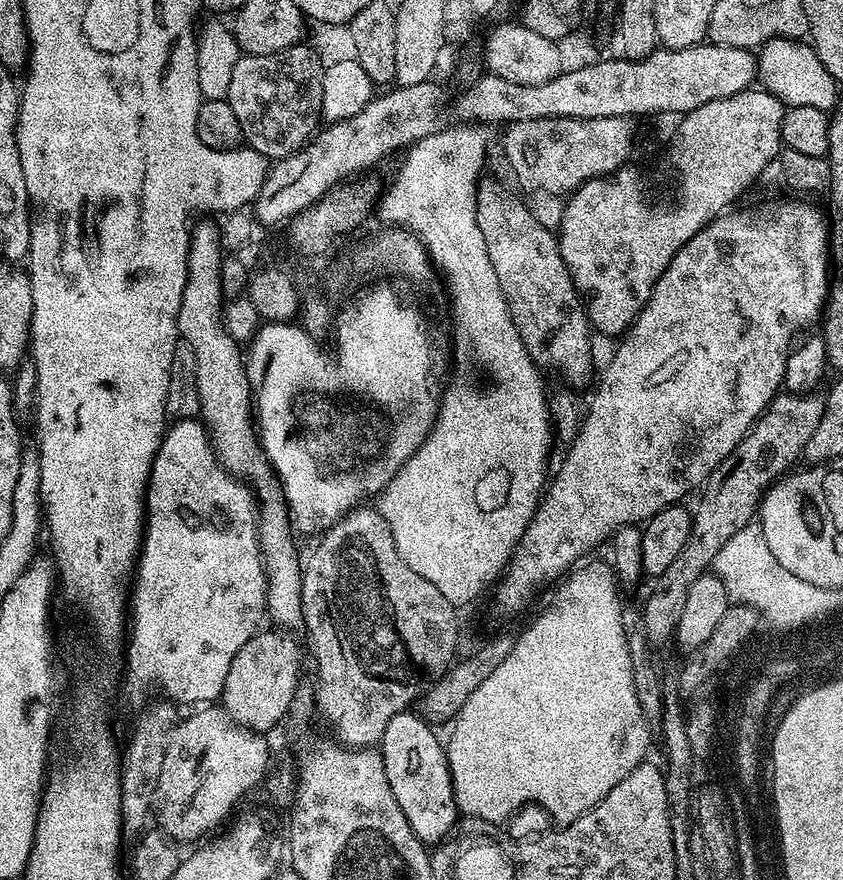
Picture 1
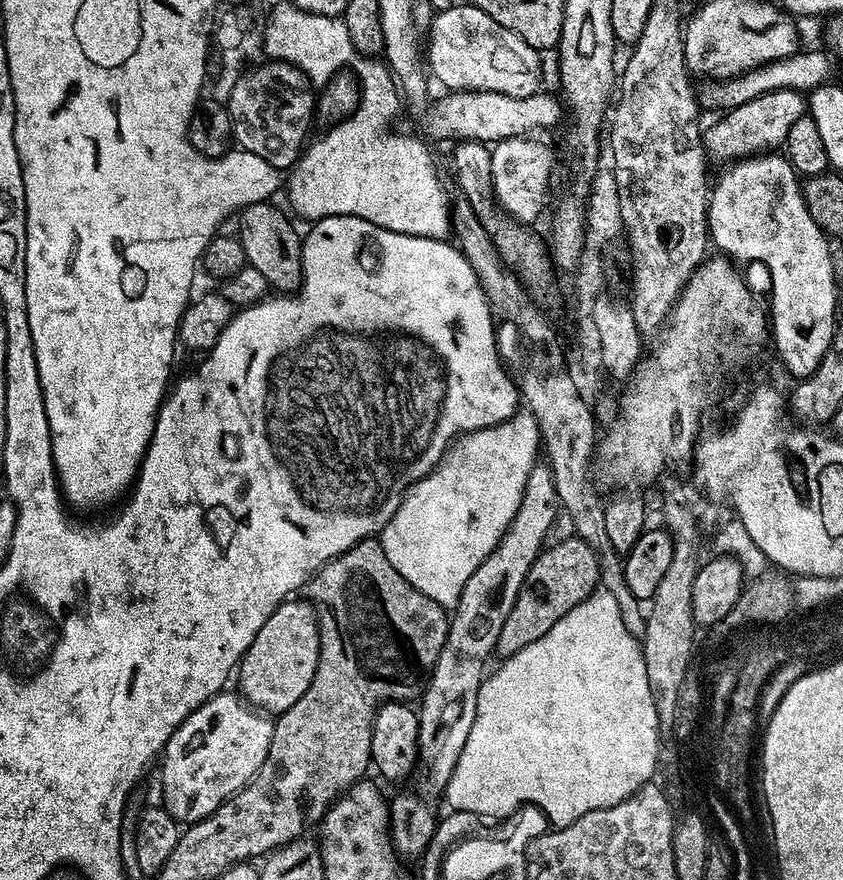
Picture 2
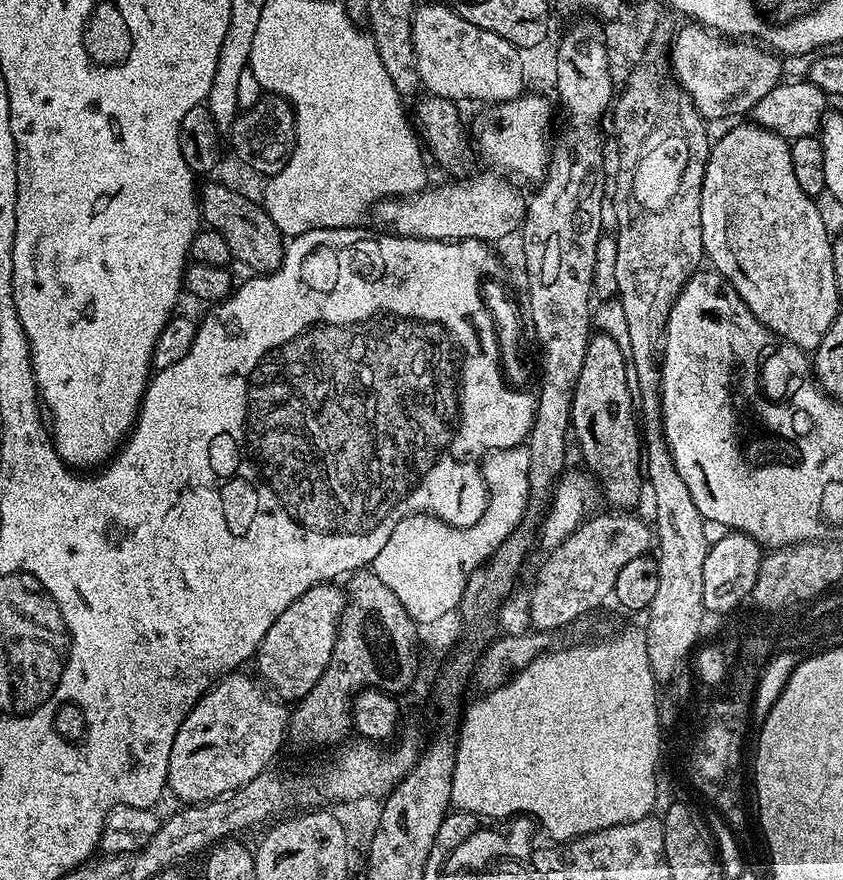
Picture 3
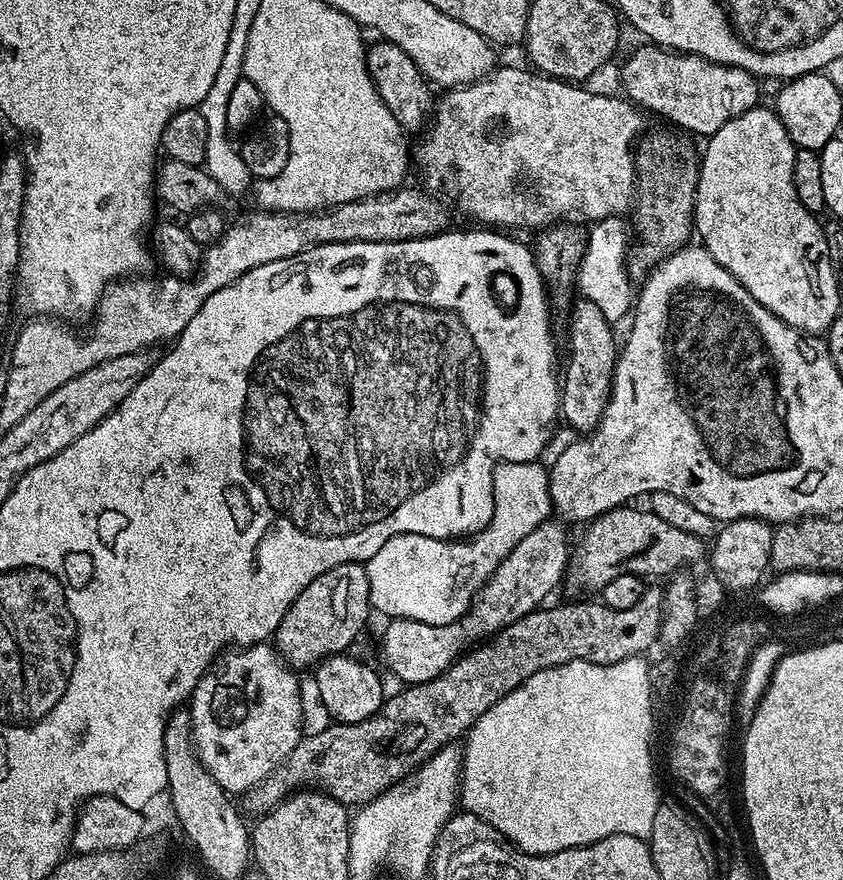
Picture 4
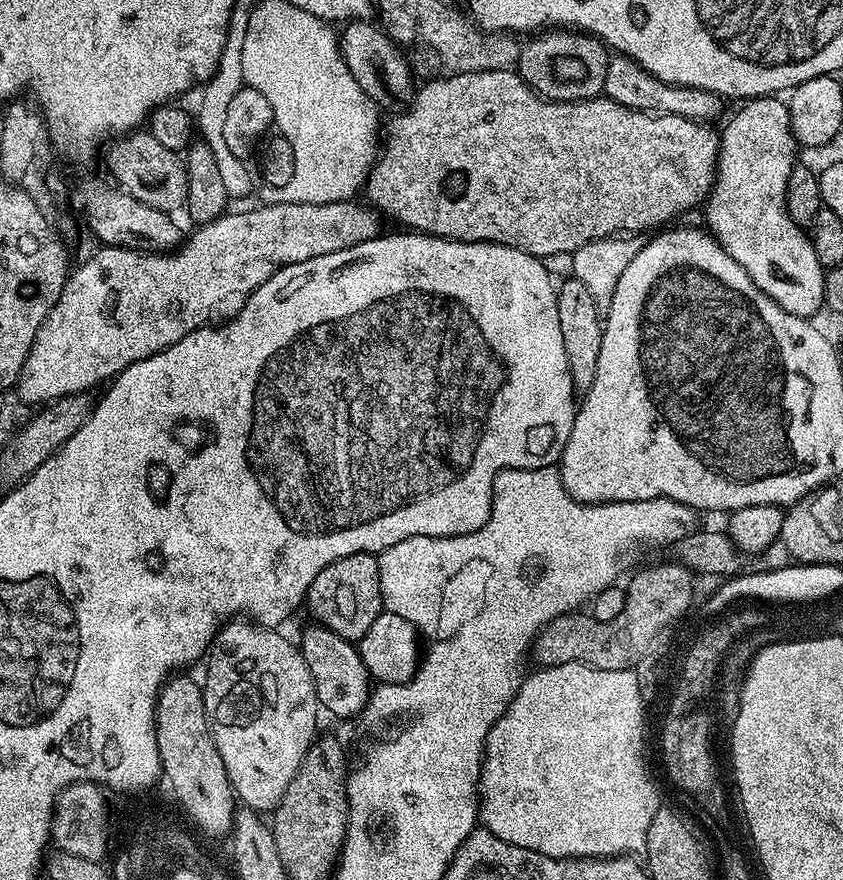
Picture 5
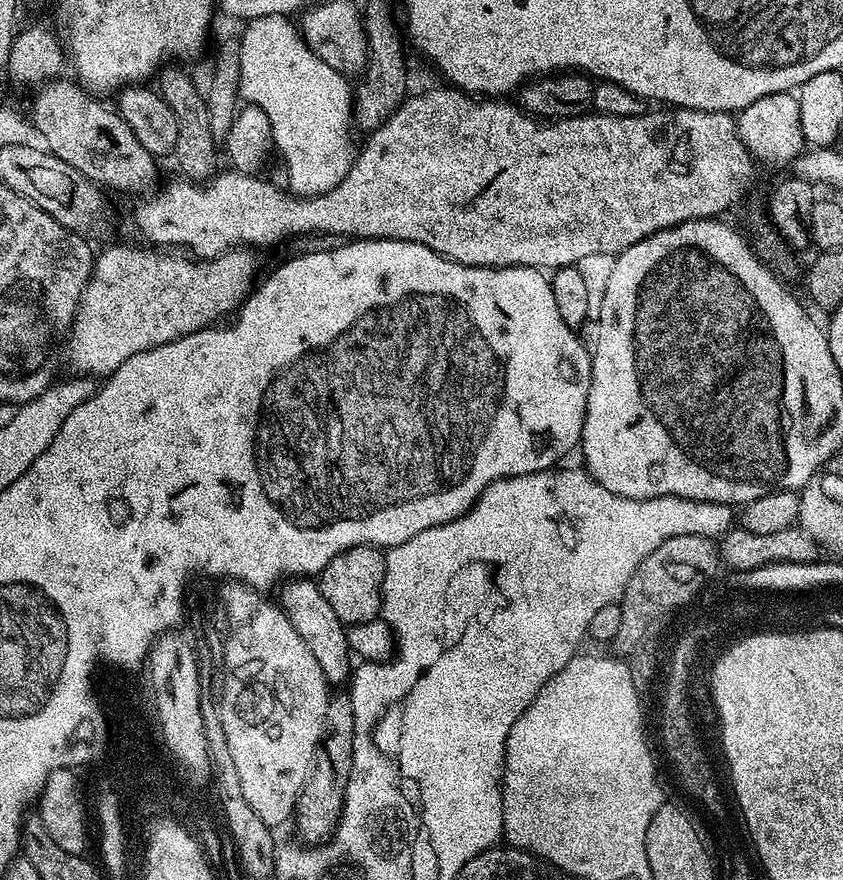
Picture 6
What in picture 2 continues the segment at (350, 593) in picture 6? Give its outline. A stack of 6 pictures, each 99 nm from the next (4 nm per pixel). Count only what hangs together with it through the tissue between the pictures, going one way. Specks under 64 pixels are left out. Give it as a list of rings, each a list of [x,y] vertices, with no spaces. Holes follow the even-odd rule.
[[[289,598],[266,618],[266,626],[258,630],[254,642],[238,665],[239,695],[253,709],[264,714],[279,714],[290,710],[314,682],[320,657],[320,627],[316,610],[307,599]]]

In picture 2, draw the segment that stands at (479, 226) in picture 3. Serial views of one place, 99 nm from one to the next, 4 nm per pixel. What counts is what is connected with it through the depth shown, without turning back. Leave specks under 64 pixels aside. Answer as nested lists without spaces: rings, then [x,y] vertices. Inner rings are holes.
[[[515,136],[500,140],[492,148],[492,195],[500,205],[500,211],[518,224],[535,225],[544,203],[548,200],[548,183],[552,180],[554,152],[536,138]]]

